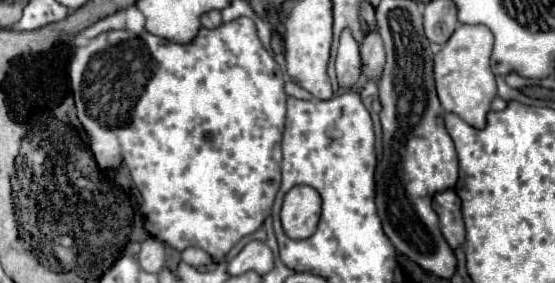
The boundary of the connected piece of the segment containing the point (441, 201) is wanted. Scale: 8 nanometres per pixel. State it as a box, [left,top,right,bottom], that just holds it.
[432,189,464,249]

